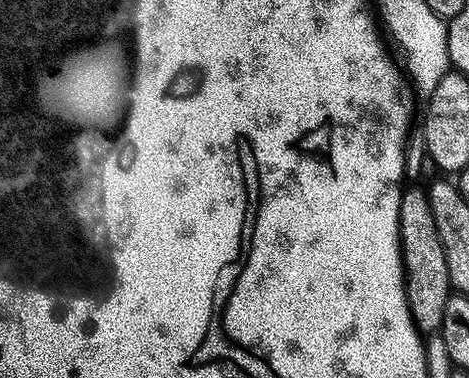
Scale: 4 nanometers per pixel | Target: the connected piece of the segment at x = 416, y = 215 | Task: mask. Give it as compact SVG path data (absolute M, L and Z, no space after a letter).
M407 185L402 191L398 243L402 245L402 266L406 269L406 299L410 315L419 331L429 336L442 329L444 304L448 304L452 287L448 280L448 263L444 261L444 244L440 244L440 232L436 232L436 220L432 218L432 204L428 204L422 186Z

